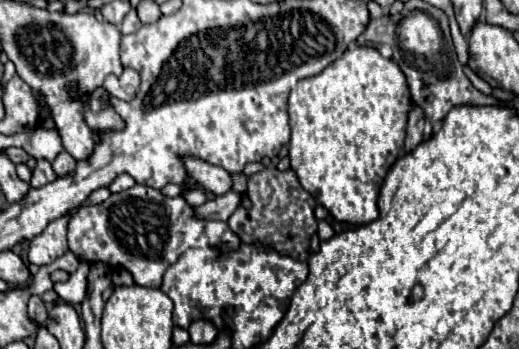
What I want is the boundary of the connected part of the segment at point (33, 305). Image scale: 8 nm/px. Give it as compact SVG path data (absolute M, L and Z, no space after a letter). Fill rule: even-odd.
M30 296L30 300L28 300L28 316L38 324L46 322L48 314L46 314L46 308L44 308L44 302L40 300L40 296Z

